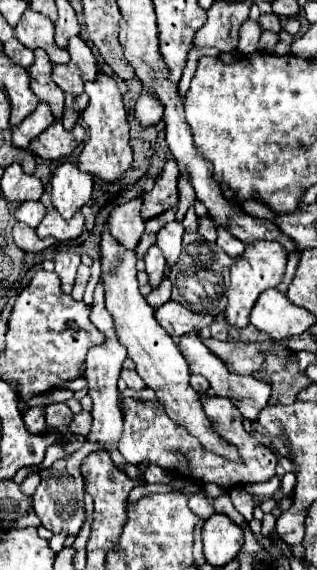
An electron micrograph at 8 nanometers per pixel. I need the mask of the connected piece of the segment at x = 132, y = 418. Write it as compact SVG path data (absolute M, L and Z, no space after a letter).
M202 396L202 406L208 408L208 418L214 426L214 430L228 442L236 444L244 462L228 462L226 458L220 458L212 452L202 452L200 442L196 442L194 436L190 436L186 430L182 430L180 424L172 422L168 414L164 412L164 406L154 400L154 402L140 402L134 398L124 400L126 410L124 410L124 432L118 444L120 454L124 456L126 462L130 464L142 464L148 460L150 464L156 464L168 472L182 472L192 476L190 480L196 482L214 482L222 488L234 488L234 486L244 486L250 482L266 482L274 476L276 468L276 456L270 448L262 446L256 438L252 438L244 428L242 428L242 414L238 408L228 400L220 396Z

